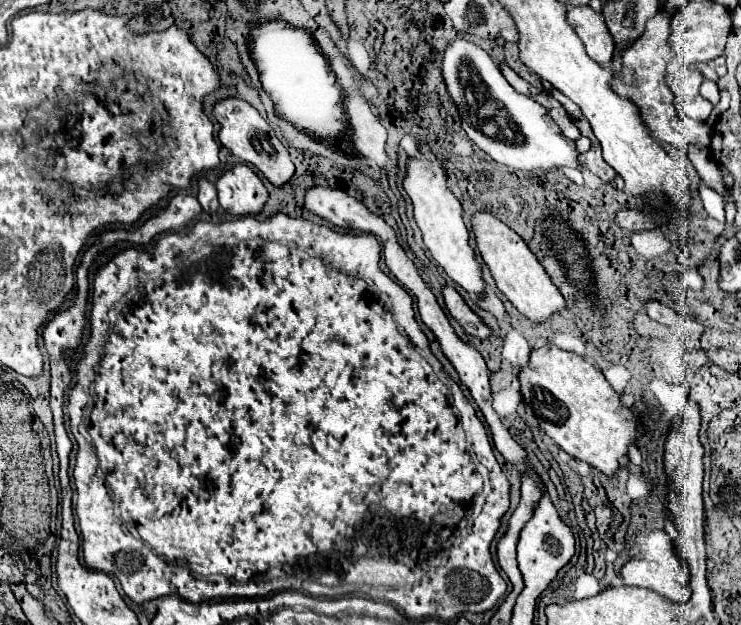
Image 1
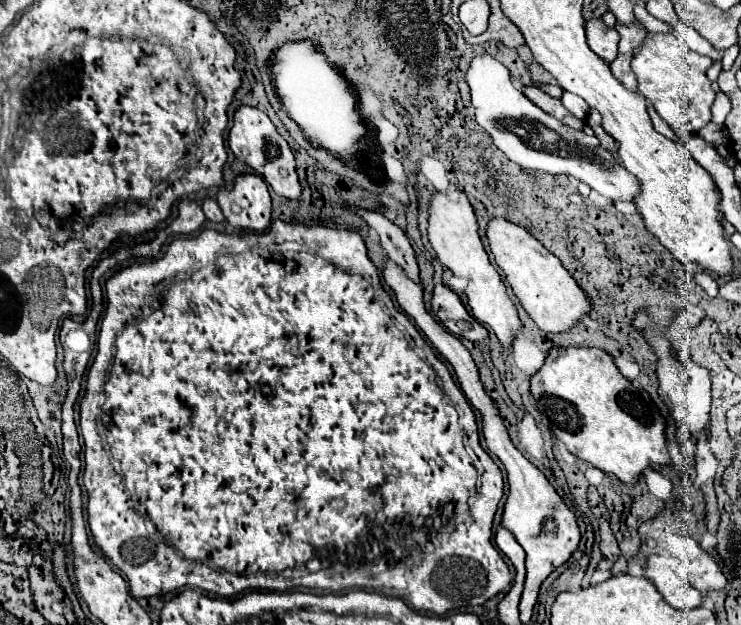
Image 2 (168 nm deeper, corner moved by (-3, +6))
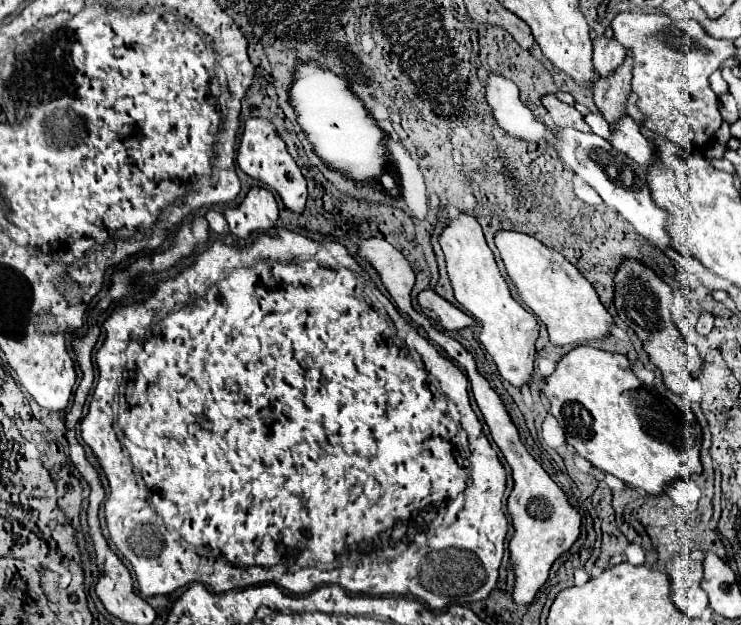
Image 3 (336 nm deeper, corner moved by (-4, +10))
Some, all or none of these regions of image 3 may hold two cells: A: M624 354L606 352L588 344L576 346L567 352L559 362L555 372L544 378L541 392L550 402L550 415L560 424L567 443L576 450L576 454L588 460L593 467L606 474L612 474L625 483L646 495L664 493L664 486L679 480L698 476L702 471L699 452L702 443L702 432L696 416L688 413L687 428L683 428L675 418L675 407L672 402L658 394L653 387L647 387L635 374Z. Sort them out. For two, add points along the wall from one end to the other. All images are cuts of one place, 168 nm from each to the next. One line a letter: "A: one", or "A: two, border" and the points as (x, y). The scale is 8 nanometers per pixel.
A: one

